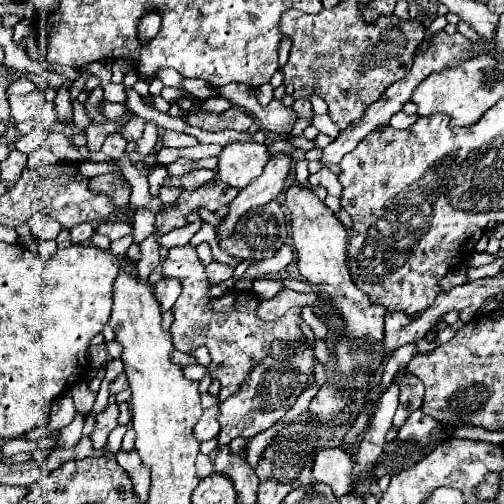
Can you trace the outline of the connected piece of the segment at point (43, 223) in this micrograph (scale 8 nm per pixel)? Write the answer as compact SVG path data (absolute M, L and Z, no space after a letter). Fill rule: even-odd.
M36 213L32 215L32 219L28 221L32 227L32 233L42 241L42 239L56 239L58 233L62 231L60 223L56 223L56 219L52 219L50 215L44 213Z

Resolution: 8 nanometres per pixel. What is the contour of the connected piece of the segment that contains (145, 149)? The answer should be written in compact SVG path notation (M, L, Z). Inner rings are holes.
M147 123L141 139L137 142L136 152L141 154L151 154L155 148L157 140L158 126L154 123Z

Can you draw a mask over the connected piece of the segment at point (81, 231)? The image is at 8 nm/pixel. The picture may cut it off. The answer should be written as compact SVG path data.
M80 223L76 227L70 229L70 237L72 237L72 243L84 243L92 237L94 233L94 227L90 223Z

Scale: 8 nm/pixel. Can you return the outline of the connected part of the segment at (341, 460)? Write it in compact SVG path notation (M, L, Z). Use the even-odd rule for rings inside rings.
M320 449L312 465L312 477L332 487L336 497L348 495L352 489L352 457L342 449Z

